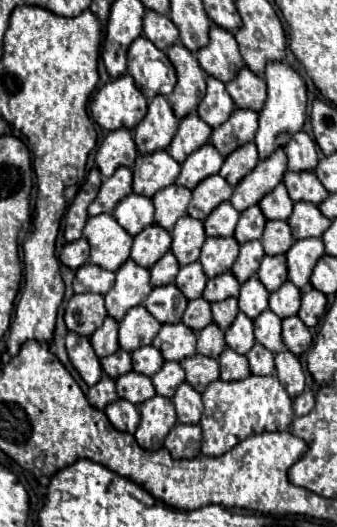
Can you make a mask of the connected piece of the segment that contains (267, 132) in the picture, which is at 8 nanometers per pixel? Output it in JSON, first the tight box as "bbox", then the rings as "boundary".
{"bbox":[254,63,306,159],"boundary":[[[268,63],[264,81],[268,85],[268,99],[264,109],[260,111],[260,127],[254,139],[260,159],[270,157],[270,153],[282,147],[288,141],[288,137],[302,131],[306,121],[306,87],[302,77],[288,63]]]}

